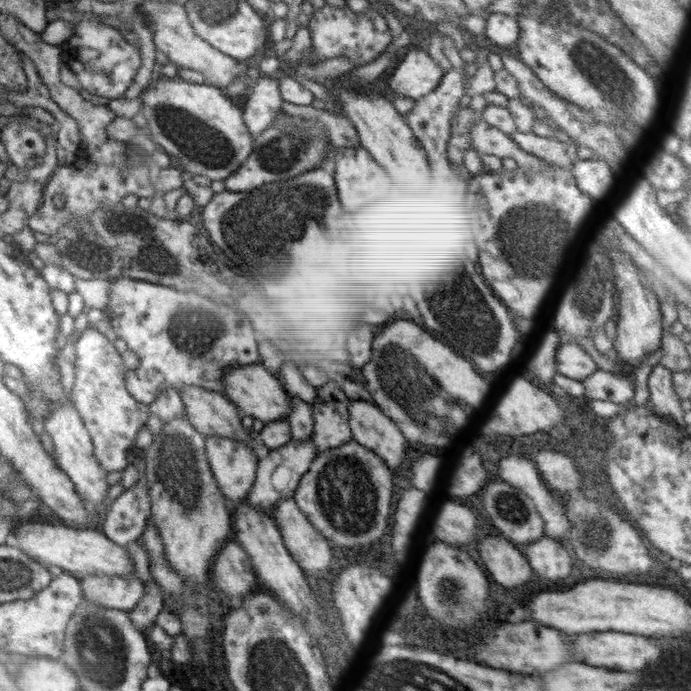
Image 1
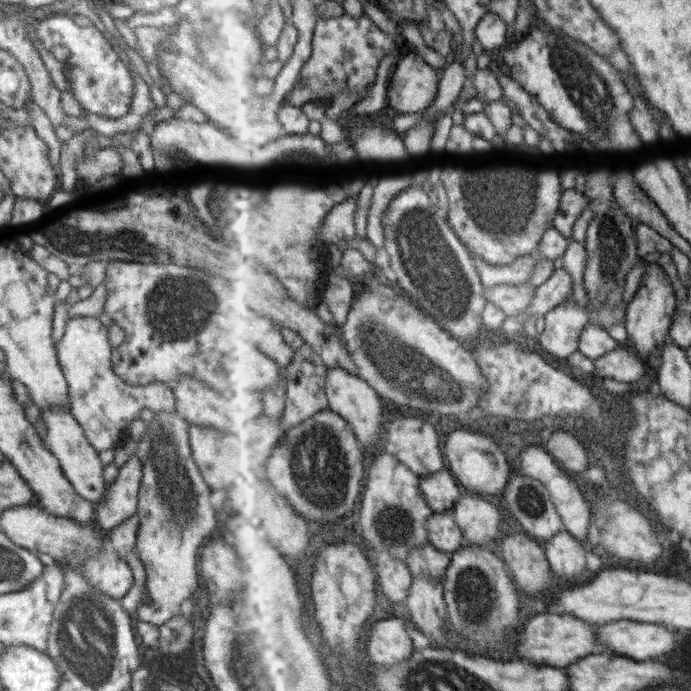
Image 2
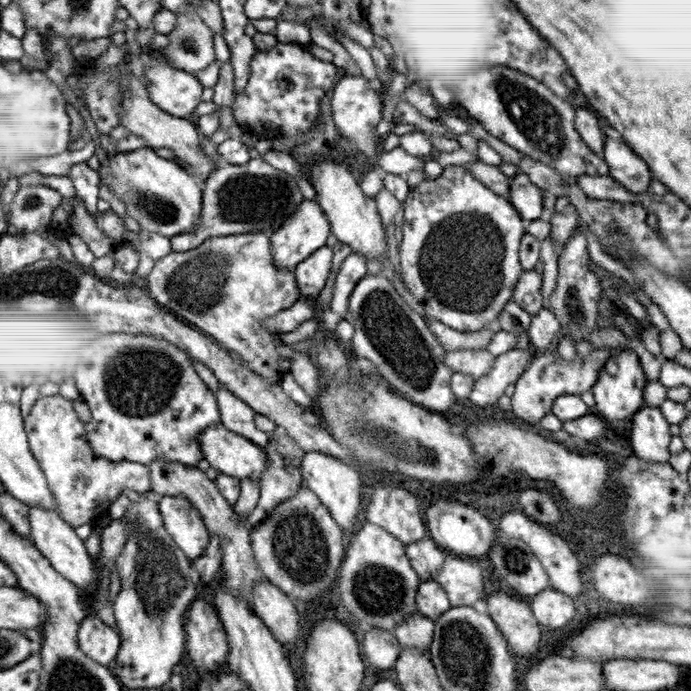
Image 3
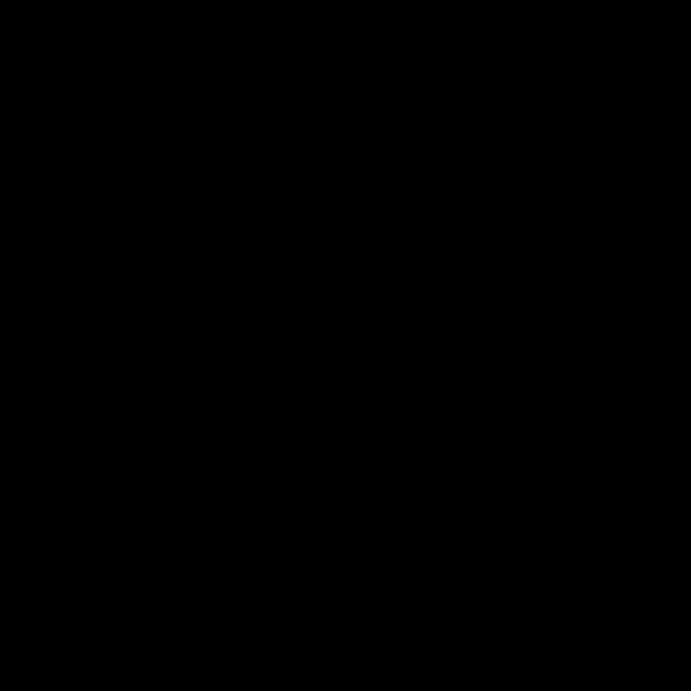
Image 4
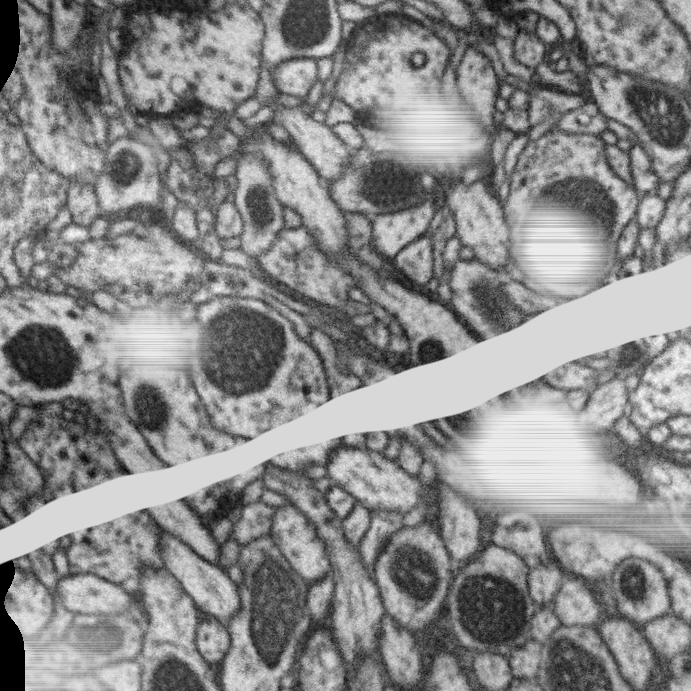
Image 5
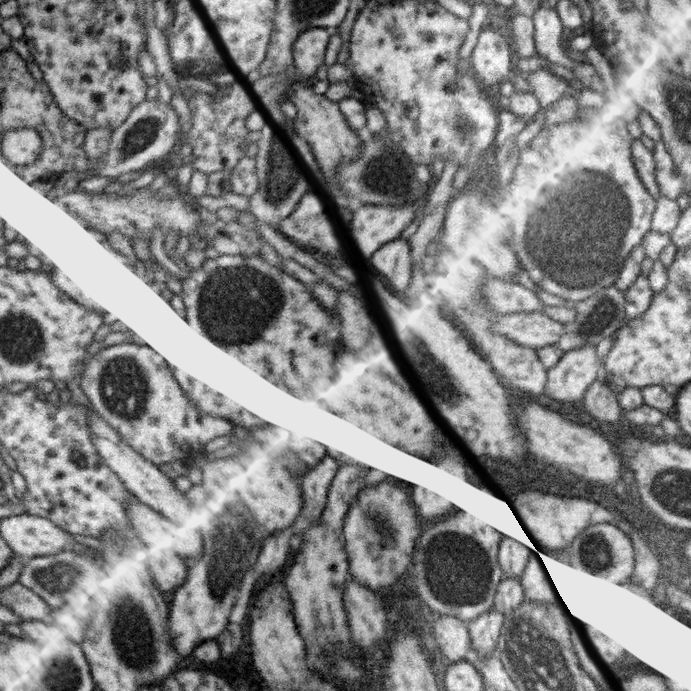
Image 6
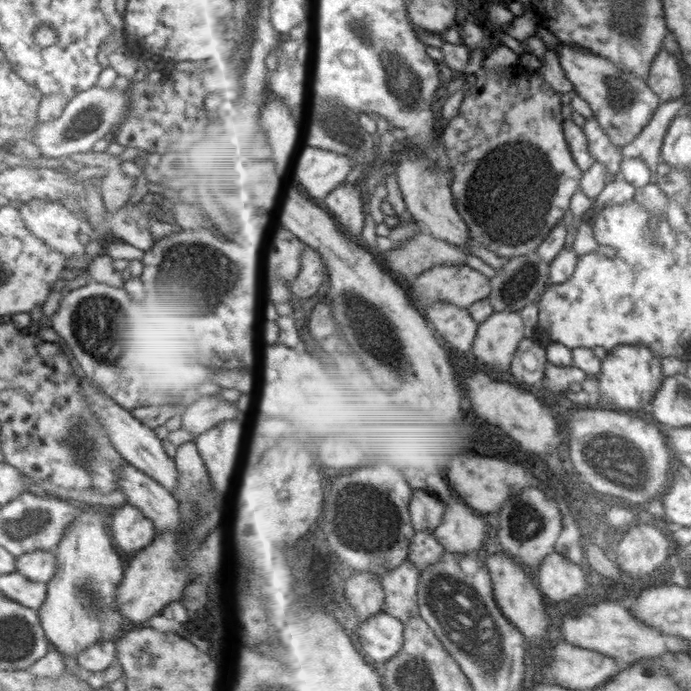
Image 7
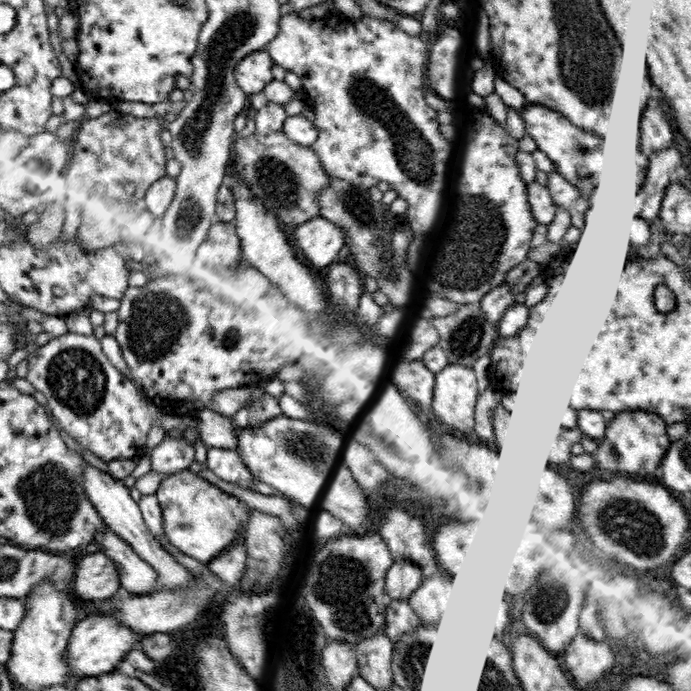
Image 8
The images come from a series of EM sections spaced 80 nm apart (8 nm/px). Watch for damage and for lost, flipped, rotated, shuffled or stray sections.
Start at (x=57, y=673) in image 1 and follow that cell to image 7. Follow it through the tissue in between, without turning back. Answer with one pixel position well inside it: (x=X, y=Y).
(x=6, y=634)

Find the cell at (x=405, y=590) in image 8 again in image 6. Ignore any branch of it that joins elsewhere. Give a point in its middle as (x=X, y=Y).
(x=512, y=555)

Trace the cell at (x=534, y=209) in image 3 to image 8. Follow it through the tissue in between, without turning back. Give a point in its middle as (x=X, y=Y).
(x=567, y=197)

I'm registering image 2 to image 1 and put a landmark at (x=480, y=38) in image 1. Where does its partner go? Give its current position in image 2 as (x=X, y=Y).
(x=467, y=44)

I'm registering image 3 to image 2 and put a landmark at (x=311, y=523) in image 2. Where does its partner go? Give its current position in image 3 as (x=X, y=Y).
(x=293, y=593)

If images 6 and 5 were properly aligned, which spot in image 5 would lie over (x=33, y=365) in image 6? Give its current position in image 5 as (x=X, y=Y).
(x=60, y=381)

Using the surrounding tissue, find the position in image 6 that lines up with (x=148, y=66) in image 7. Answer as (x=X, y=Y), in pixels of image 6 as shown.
(x=196, y=84)

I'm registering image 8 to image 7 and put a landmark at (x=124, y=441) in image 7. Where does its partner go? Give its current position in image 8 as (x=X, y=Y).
(x=91, y=491)

